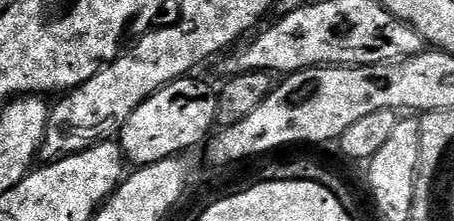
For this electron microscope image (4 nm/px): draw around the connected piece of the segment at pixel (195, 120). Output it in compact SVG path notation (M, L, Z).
M191 75L180 77L164 89L158 89L153 96L145 99L145 103L141 103L141 107L137 107L137 111L133 111L133 115L129 115L125 127L119 132L117 144L124 158L130 164L132 161L132 166L142 167L170 157L178 158L183 155L179 153L194 145L202 146L208 140L217 125L217 93L205 82L194 81L193 78Z

